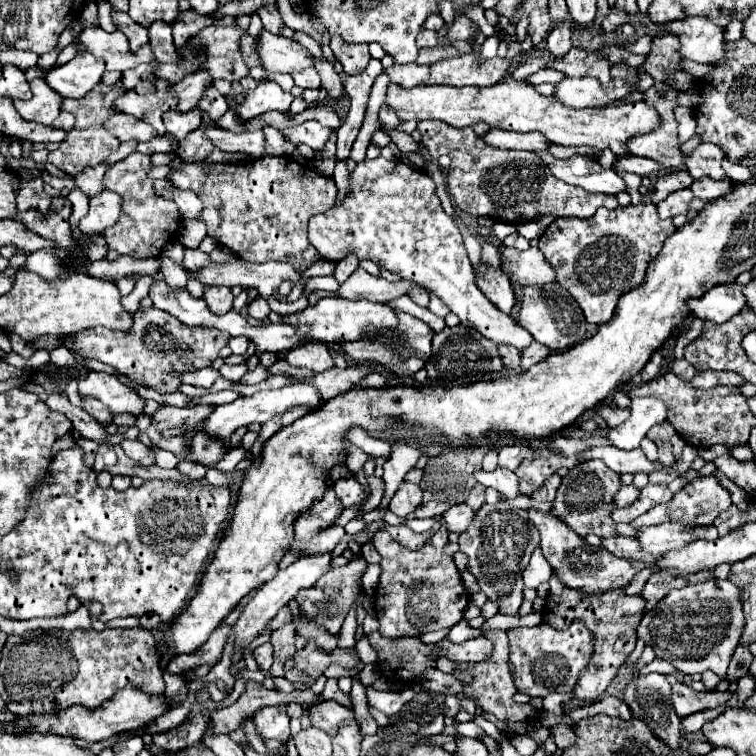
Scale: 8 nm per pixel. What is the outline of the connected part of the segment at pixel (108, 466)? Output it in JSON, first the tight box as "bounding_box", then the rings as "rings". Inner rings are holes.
{"bounding_box":[93,444,189,481],"rings":[[[100,444],[95,457],[95,465],[93,465],[95,473],[107,471],[111,475],[137,475],[141,479],[177,479],[177,481],[189,481],[185,475],[181,475],[177,469],[161,469],[159,465],[151,465],[151,467],[143,467],[139,463],[135,463],[133,459],[129,459],[119,444],[108,445]]]}

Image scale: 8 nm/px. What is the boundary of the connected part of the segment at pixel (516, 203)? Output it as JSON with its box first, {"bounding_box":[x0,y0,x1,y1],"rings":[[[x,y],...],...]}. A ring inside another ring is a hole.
{"bounding_box":[417,121,619,225],"rings":[[[419,121],[417,129],[421,133],[421,143],[425,145],[425,149],[429,151],[431,157],[439,157],[439,155],[449,155],[451,157],[449,175],[447,175],[447,187],[449,187],[449,193],[455,199],[457,207],[461,211],[469,213],[469,215],[489,217],[489,219],[497,219],[501,223],[515,223],[515,225],[519,225],[519,223],[537,219],[535,215],[545,215],[545,213],[553,213],[557,217],[589,219],[589,217],[593,217],[593,213],[599,207],[615,209],[619,205],[615,195],[589,193],[585,189],[567,185],[567,183],[559,181],[553,175],[539,175],[539,157],[535,153],[531,153],[531,151],[507,151],[507,149],[491,147],[485,141],[481,141],[481,137],[477,137],[471,127],[457,129],[453,125],[445,125],[443,121]]]}

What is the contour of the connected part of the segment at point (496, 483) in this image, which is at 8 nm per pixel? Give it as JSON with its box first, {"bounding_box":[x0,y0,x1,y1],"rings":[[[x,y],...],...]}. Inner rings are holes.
{"bounding_box":[475,467,519,499],"rings":[[[497,467],[495,471],[483,471],[483,469],[477,469],[475,473],[475,479],[485,485],[485,487],[493,487],[501,493],[505,493],[509,499],[515,499],[519,495],[519,489],[517,489],[517,477],[513,471],[505,469],[505,467]]]}

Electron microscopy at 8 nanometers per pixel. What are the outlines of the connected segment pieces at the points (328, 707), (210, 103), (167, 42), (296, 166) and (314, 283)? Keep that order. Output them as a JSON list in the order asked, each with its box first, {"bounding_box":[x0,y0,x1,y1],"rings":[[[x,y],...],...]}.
[{"bounding_box":[309,701,353,737],"rings":[[[323,701],[315,707],[311,707],[311,713],[309,713],[311,725],[317,729],[323,729],[331,737],[337,733],[339,721],[351,719],[351,717],[353,717],[353,711],[339,705],[337,701]]]},{"bounding_box":[197,85,229,121],"rings":[[[211,85],[211,87],[205,91],[205,97],[201,97],[201,101],[197,103],[197,109],[205,111],[211,121],[217,121],[217,119],[229,109],[229,101],[227,101],[227,97],[223,97],[223,95]]]},{"bounding_box":[148,21,175,63],"rings":[[[155,21],[148,28],[149,45],[153,47],[155,57],[161,63],[169,63],[173,61],[173,53],[175,53],[175,45],[173,45],[173,37],[171,37],[171,26],[163,21]]]},{"bounding_box":[115,81,337,273],"rings":[[[157,81],[157,91],[139,95],[127,91],[117,103],[115,111],[137,117],[139,121],[149,123],[159,137],[171,139],[173,163],[167,181],[177,189],[193,191],[201,203],[203,211],[199,215],[207,225],[207,235],[213,237],[219,245],[227,247],[231,253],[245,261],[287,261],[303,273],[313,263],[321,261],[321,255],[307,239],[307,223],[313,215],[331,209],[337,197],[337,187],[331,177],[323,177],[317,171],[301,165],[293,157],[271,157],[265,155],[251,163],[181,163],[179,161],[179,143],[165,129],[163,113],[169,107],[177,105],[177,99],[171,93],[171,85]]]},{"bounding_box":[303,275,339,297],"rings":[[[333,275],[312,277],[308,280],[303,295],[308,297],[315,289],[337,294],[339,283]]]}]

